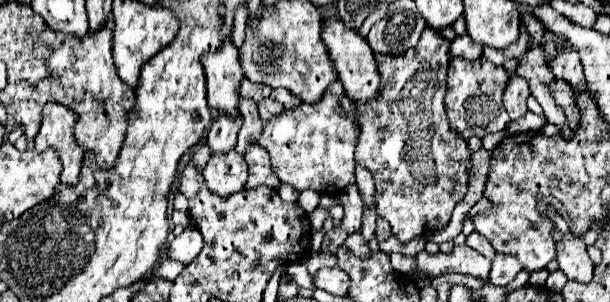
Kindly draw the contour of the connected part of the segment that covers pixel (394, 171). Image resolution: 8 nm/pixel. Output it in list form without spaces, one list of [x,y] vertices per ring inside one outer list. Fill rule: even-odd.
[[[426,27],[418,45],[414,49],[408,49],[404,55],[376,55],[376,65],[380,71],[380,93],[372,101],[354,103],[360,127],[356,163],[372,173],[376,185],[374,197],[378,215],[390,223],[392,235],[398,237],[400,243],[408,243],[424,233],[444,229],[452,217],[456,203],[466,195],[468,189],[470,151],[466,147],[466,141],[450,131],[444,109],[446,61],[450,61],[448,39],[444,39],[432,27]]]

